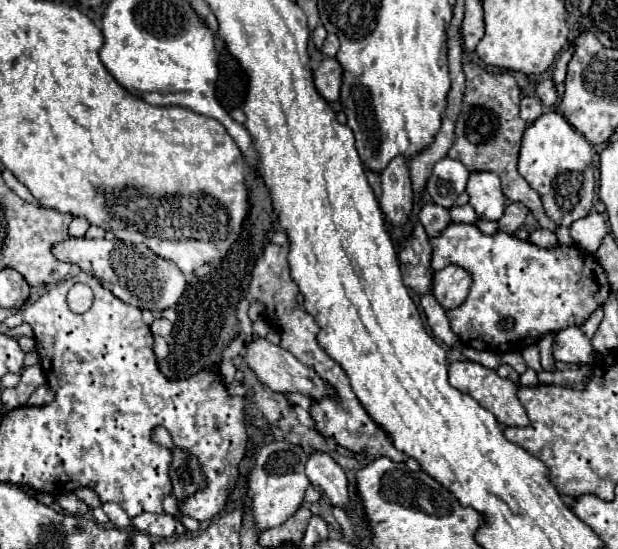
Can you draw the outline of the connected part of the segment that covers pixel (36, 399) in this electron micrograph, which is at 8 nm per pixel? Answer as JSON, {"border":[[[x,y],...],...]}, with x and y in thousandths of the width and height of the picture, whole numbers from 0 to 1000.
{"border":[[[66,699],[66,703],[47,721],[44,736],[47,736],[47,740],[70,740],[70,736],[79,736],[83,729],[86,729],[86,721],[83,721],[79,703],[76,703],[76,699]]]}

